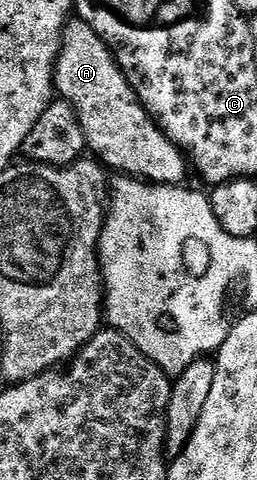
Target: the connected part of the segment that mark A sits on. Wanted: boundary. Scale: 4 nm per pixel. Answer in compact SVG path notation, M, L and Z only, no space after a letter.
M79 16L69 17L67 24L64 25L64 35L60 38L60 55L56 58L56 76L54 79L54 90L57 95L63 101L67 102L69 106L74 108L74 112L78 116L78 120L82 124L82 132L84 133L84 140L89 151L93 150L95 157L99 159L101 163L109 171L117 170L115 173L120 176L127 176L129 178L136 178L142 182L150 182L154 186L172 186L179 187L184 181L183 178L190 174L190 167L185 159L185 156L176 145L162 133L156 126L156 121L151 118L146 112L146 108L138 100L136 93L130 88L130 84L126 80L122 71L120 71L119 64L116 63L116 59L112 57L111 49L106 43L103 42L94 32L94 28L90 28L90 24L86 24Z

